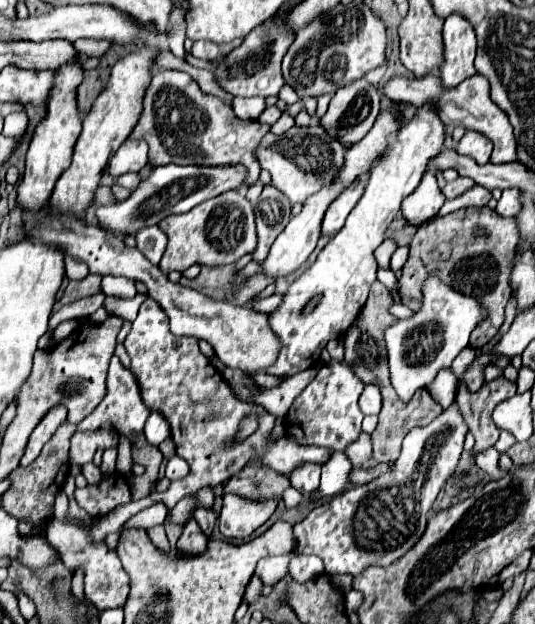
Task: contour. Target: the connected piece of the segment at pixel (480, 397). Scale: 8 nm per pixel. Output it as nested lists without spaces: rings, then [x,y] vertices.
[[[504,376],[494,382],[486,382],[482,390],[478,390],[478,394],[466,394],[462,386],[458,388],[456,394],[458,408],[462,410],[462,416],[466,418],[466,424],[470,426],[470,432],[476,438],[474,454],[478,450],[494,446],[494,442],[498,440],[498,432],[494,430],[492,412],[500,402],[512,398],[514,394],[516,394],[516,384],[508,382]]]

